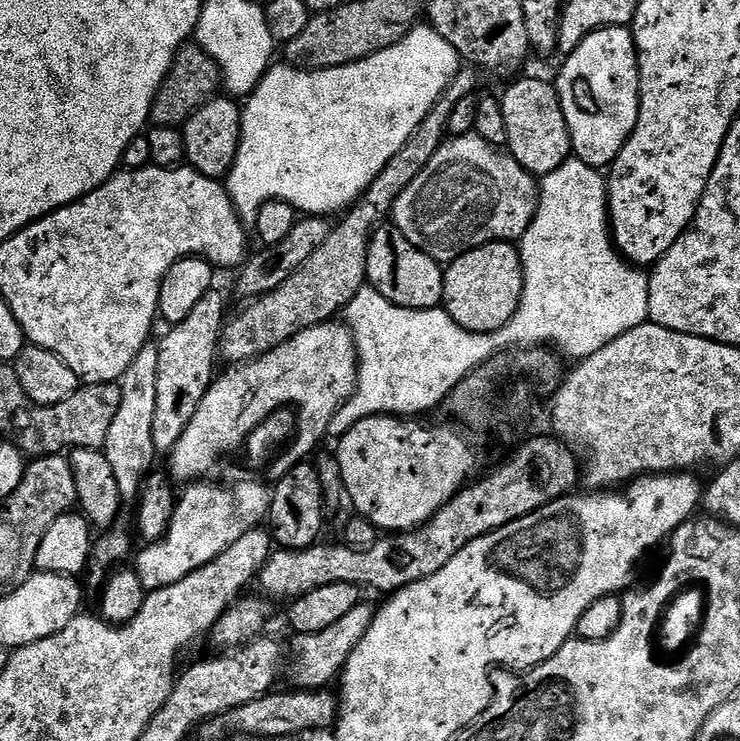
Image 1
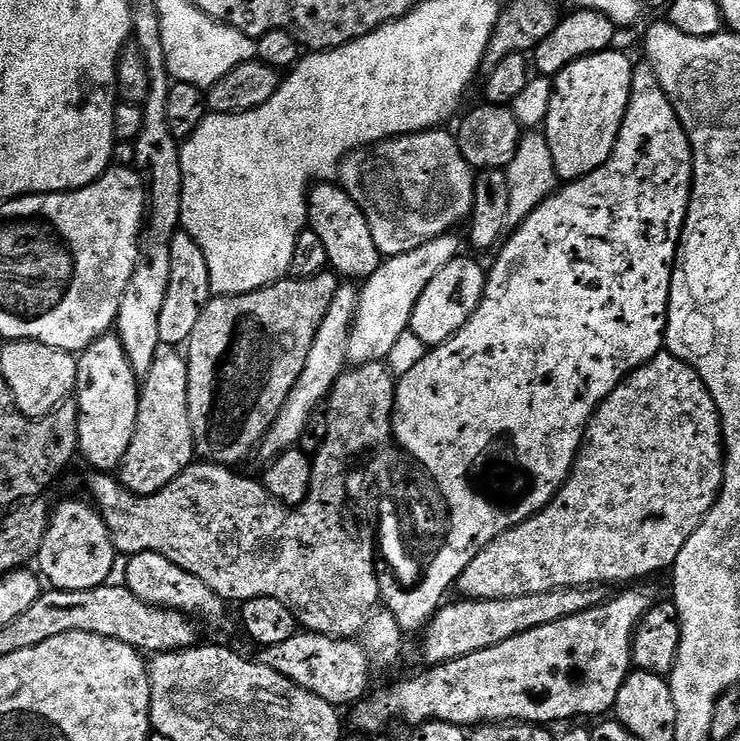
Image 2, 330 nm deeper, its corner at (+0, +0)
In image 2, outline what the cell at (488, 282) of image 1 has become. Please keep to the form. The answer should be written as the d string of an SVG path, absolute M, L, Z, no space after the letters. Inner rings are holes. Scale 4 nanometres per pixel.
M467 254L454 257L446 262L446 266L442 266L442 270L438 270L438 274L434 274L434 278L430 278L430 286L422 290L422 298L418 298L408 323L409 329L418 334L418 338L422 338L426 346L444 344L454 334L458 334L458 330L462 330L466 322L470 322L474 310L478 310L482 302L487 284L485 265L471 260Z

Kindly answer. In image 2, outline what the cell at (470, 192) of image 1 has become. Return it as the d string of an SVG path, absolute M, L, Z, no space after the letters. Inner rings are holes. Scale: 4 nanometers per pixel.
M444 130L414 132L368 144L340 163L338 183L366 214L381 257L418 250L434 238L449 235L472 215L474 170L462 158L455 135L440 131Z

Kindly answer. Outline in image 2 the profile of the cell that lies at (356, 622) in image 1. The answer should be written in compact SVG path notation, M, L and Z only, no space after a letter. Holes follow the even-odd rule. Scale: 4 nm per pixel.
M662 350L650 362L646 362L641 368L635 368L629 372L628 377L615 388L608 397L596 408L592 421L588 424L588 433L584 436L584 446L580 449L580 455L576 457L576 464L572 467L572 474L568 481L558 490L558 494L538 514L531 516L529 520L523 520L520 524L508 528L500 536L494 538L466 566L454 588L461 597L470 600L497 600L498 598L518 598L526 594L542 594L546 590L555 588L590 588L593 586L613 586L623 580L628 582L640 582L643 576L652 576L655 572L671 569L676 563L678 554L682 554L682 546L698 530L702 518L712 509L716 501L716 495L724 481L724 431L720 428L720 415L714 406L714 398L710 398L710 390L698 378L698 374L686 362L673 356L671 352Z

